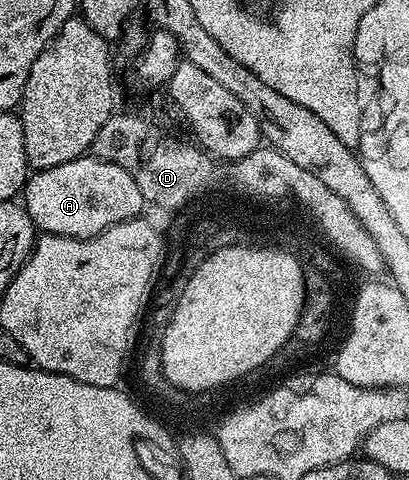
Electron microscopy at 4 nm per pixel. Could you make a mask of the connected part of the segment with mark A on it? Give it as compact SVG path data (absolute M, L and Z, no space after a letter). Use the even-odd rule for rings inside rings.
M81 156L49 170L37 170L24 183L22 205L44 234L93 238L114 224L137 217L146 203L134 176L118 164Z

